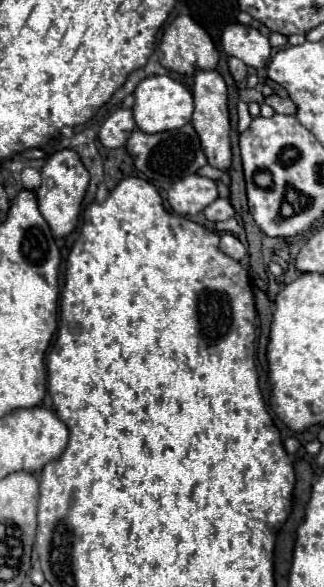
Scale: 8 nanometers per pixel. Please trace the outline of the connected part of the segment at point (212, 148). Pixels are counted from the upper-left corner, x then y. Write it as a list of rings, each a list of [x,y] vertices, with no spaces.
[[[198,70],[194,74],[194,116],[192,124],[200,136],[202,150],[206,154],[206,160],[210,166],[228,172],[232,164],[232,152],[230,152],[230,120],[228,120],[228,96],[226,96],[226,84],[218,72],[204,72]]]

